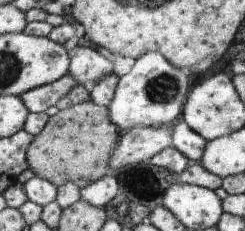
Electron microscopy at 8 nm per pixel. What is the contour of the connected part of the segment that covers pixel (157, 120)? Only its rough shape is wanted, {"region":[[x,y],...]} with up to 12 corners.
{"region":[[147,52],[121,76],[120,132],[179,121],[196,75]]}

